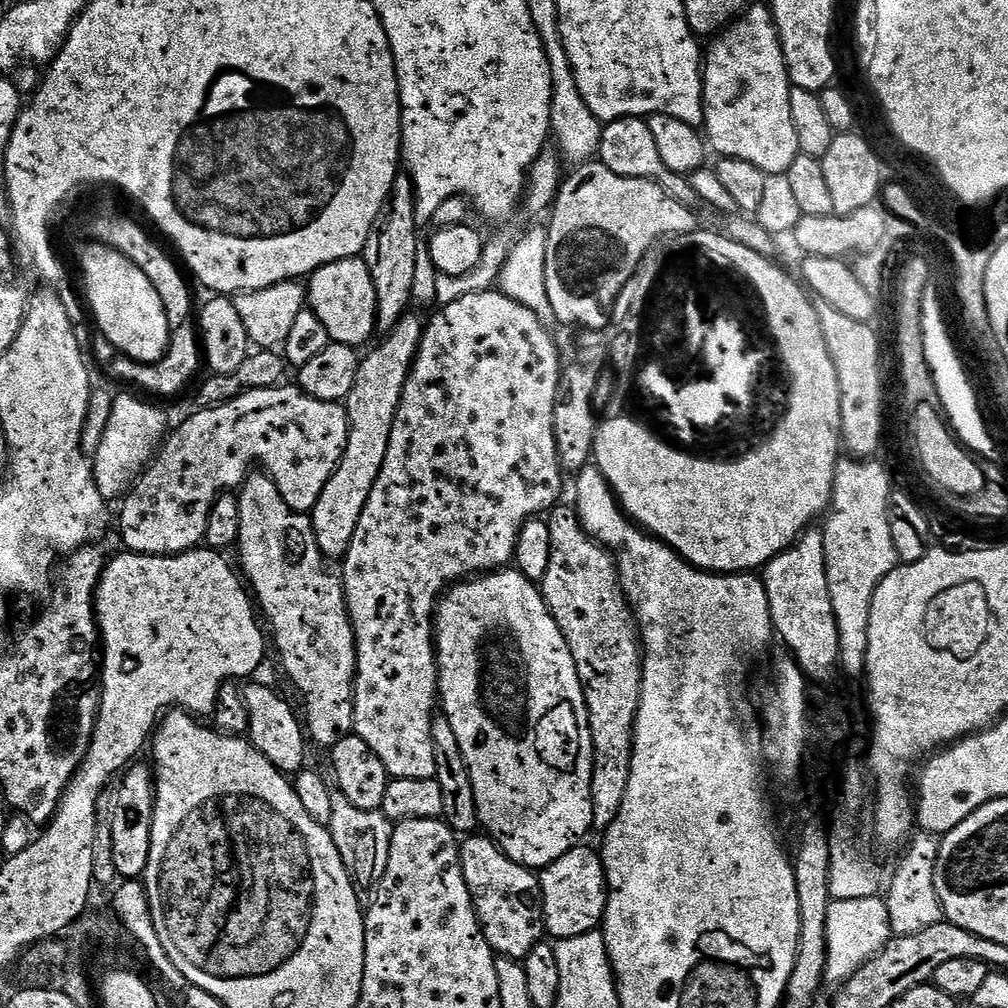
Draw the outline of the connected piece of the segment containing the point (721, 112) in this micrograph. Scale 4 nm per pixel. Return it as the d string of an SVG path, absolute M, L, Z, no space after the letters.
M753 3L735 22L727 25L711 41L712 49L707 49L706 55L702 60L702 71L704 74L704 119L702 121L703 131L706 133L706 140L713 149L721 152L721 157L732 157L734 159L744 159L754 163L764 173L787 173L788 167L794 162L796 156L801 155L798 134L794 128L794 118L790 116L790 94L793 90L792 79L788 77L788 63L784 60L784 43L781 40L777 17L767 3Z

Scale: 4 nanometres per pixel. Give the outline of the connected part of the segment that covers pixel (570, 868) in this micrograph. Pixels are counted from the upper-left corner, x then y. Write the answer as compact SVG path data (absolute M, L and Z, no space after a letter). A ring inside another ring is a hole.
M577 846L562 854L539 873L540 894L544 898L544 927L556 940L578 938L578 934L597 931L603 925L608 905L608 878L599 851Z

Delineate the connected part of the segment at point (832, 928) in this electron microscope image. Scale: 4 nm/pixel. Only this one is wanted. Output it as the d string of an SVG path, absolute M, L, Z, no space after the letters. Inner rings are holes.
M879 895L868 898L833 900L826 914L828 962L824 971L825 985L839 986L853 976L866 962L883 952L894 939L887 899Z

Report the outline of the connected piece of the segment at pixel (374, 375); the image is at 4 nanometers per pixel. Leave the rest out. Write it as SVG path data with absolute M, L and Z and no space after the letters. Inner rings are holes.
M415 314L406 315L383 337L384 341L369 356L365 355L361 359L356 385L346 401L348 441L344 457L340 459L340 465L334 470L330 482L326 482L326 490L322 490L310 513L316 541L325 557L342 558L348 552L358 518L366 506L366 498L370 498L370 490L374 482L378 482L382 462L386 462L386 450L398 402L402 398L408 376L412 373L412 364L420 353L425 327L423 319L420 321Z

